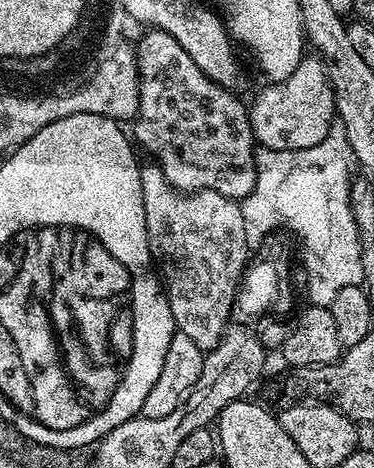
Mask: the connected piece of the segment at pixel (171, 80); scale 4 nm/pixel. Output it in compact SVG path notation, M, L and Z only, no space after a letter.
M156 29L146 30L146 35L135 43L137 57L137 72L139 73L139 105L140 118L145 118L155 130L161 134L161 139L169 147L174 147L181 154L185 163L198 167L201 171L210 171L213 175L223 178L215 183L216 190L230 199L244 200L245 196L253 192L257 180L255 166L255 140L253 130L249 124L249 113L246 104L241 104L233 96L234 92L228 87L221 87L187 53L175 37L165 31Z

